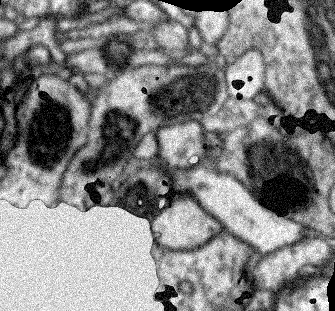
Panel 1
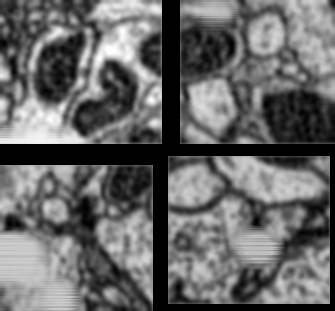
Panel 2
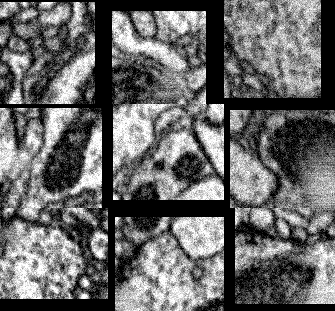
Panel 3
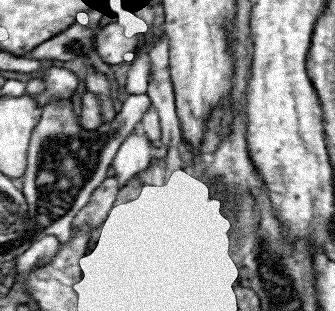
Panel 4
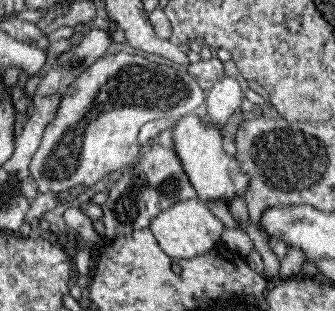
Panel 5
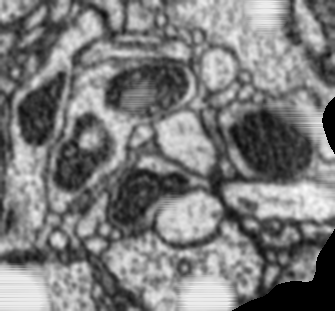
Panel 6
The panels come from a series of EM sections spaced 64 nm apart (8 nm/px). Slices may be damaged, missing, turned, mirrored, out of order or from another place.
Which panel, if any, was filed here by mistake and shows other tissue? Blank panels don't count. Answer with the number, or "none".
4

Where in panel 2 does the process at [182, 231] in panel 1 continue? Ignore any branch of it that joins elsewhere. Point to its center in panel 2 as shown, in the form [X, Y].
[193, 185]

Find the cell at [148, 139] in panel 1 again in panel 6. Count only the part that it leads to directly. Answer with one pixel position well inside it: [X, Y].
[144, 134]

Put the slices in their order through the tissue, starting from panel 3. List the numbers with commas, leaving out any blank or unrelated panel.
3, 5, 6, 2, 1

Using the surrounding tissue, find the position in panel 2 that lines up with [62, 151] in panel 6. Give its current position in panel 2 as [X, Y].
[79, 100]

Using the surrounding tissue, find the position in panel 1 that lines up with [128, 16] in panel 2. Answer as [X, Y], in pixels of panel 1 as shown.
[127, 66]

